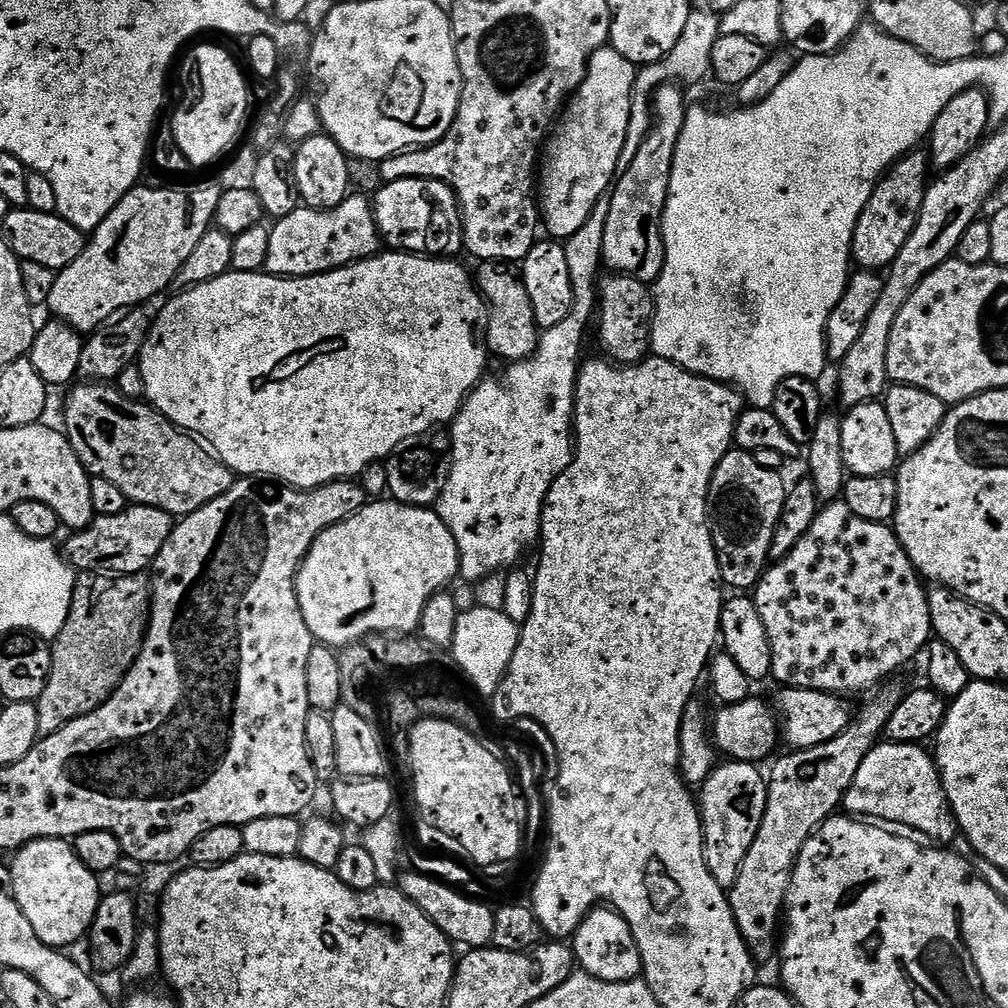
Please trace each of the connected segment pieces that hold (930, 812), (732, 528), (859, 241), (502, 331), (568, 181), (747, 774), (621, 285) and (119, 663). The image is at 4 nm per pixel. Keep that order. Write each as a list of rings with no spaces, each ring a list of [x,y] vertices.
[[[877,743],[870,754],[866,754],[862,766],[858,766],[858,774],[854,774],[854,782],[842,801],[843,811],[853,817],[883,822],[888,826],[913,828],[929,836],[932,839],[929,841],[937,845],[951,845],[958,835],[956,817],[948,806],[935,759],[922,749],[920,744]]]
[[[733,450],[718,462],[708,487],[708,519],[716,547],[720,579],[732,590],[755,589],[769,567],[770,542],[786,502],[789,485],[774,468],[758,466],[751,452]]]
[[[913,150],[896,161],[880,177],[870,202],[866,202],[854,226],[852,259],[857,269],[887,270],[894,262],[894,258],[898,258],[902,246],[906,246],[906,238],[910,238],[918,222],[918,214],[924,201],[924,190],[930,180],[928,172],[930,173],[930,157],[927,151]]]
[[[486,260],[479,265],[480,269],[475,269],[474,279],[476,282],[477,288],[480,289],[480,295],[484,298],[484,303],[488,305],[488,351],[493,357],[500,357],[505,362],[515,362],[518,360],[524,360],[527,356],[532,356],[534,350],[538,346],[540,341],[541,329],[536,324],[536,319],[534,318],[534,306],[530,306],[530,294],[526,294],[526,286],[524,285],[523,279],[519,275],[516,276],[512,273],[513,265],[508,262],[501,262],[499,260]]]
[[[611,46],[598,49],[588,59],[588,69],[584,75],[584,80],[580,83],[580,87],[572,93],[570,99],[567,101],[566,107],[561,111],[558,119],[555,121],[546,143],[543,145],[542,159],[538,164],[538,207],[540,209],[543,231],[548,231],[545,233],[557,242],[567,242],[571,236],[578,234],[578,230],[582,230],[582,226],[586,226],[586,222],[590,218],[590,214],[594,210],[598,198],[605,196],[617,179],[618,173],[616,167],[618,166],[618,158],[622,155],[622,146],[626,146],[626,130],[630,130],[630,102],[632,101],[632,87],[636,81],[637,71],[637,65],[632,64],[626,58],[622,58],[622,54],[618,54],[618,50],[614,50]]]
[[[724,763],[712,771],[705,784],[699,785],[698,807],[704,831],[706,866],[710,874],[714,874],[714,882],[727,890],[731,888],[734,878],[738,878],[742,858],[746,858],[746,850],[750,850],[750,845],[754,843],[758,826],[762,826],[768,781],[765,773],[760,773],[756,764]]]
[[[608,274],[598,284],[598,324],[600,320],[600,344],[604,347],[603,355],[609,361],[620,366],[638,364],[649,355],[652,347],[652,330],[650,321],[654,311],[654,296],[649,285],[643,280],[635,280],[633,276]]]
[[[86,572],[77,575],[66,626],[62,626],[62,634],[58,634],[58,638],[50,644],[52,665],[46,690],[42,690],[40,699],[35,701],[41,737],[62,730],[62,726],[90,714],[111,698],[138,658],[140,647],[144,644],[144,635],[148,633],[148,618],[151,614],[152,582],[145,573],[113,576],[103,572]]]

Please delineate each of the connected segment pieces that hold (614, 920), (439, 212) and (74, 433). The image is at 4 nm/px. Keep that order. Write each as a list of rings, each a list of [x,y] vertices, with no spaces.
[[[597,906],[588,912],[576,933],[570,937],[570,947],[575,963],[583,972],[602,982],[617,984],[641,979],[644,967],[638,942],[634,942],[634,934],[626,918],[611,906]]]
[[[402,178],[398,182],[384,182],[379,186],[381,188],[374,195],[372,209],[376,215],[381,241],[389,249],[437,258],[456,258],[461,255],[464,246],[464,223],[460,220],[460,204],[449,184],[426,178]]]
[[[80,382],[72,390],[64,400],[64,435],[89,477],[101,476],[114,482],[114,486],[118,486],[132,504],[154,506],[158,510],[166,510],[173,518],[183,518],[214,502],[214,498],[222,498],[222,494],[232,488],[234,473],[223,460],[197,437],[169,422],[151,404],[126,398],[119,388],[108,382]]]

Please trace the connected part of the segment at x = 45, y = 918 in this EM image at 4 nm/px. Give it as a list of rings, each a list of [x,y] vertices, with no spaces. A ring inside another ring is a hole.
[[[67,839],[63,840],[35,840],[24,848],[19,849],[11,857],[10,871],[12,873],[12,893],[22,910],[26,914],[26,922],[34,926],[34,934],[46,946],[61,950],[71,949],[71,944],[76,944],[85,939],[92,930],[94,914],[98,910],[102,899],[97,873],[92,872],[76,856],[76,849]]]

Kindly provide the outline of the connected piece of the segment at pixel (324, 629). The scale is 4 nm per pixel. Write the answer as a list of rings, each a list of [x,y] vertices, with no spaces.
[[[376,498],[365,503],[364,507],[359,508],[350,518],[322,530],[322,534],[318,534],[318,538],[310,546],[306,558],[300,564],[299,570],[296,571],[296,597],[298,598],[298,606],[302,610],[302,618],[306,618],[306,626],[310,626],[313,641],[326,644],[333,650],[341,650],[340,648],[346,647],[347,644],[356,644],[359,640],[364,642],[377,634],[415,633],[420,627],[422,610],[426,606],[426,602],[435,592],[445,591],[449,587],[448,583],[452,579],[455,581],[459,574],[460,555],[458,554],[456,539],[454,534],[450,534],[446,522],[442,522],[442,518],[435,510],[406,506],[391,498]]]

